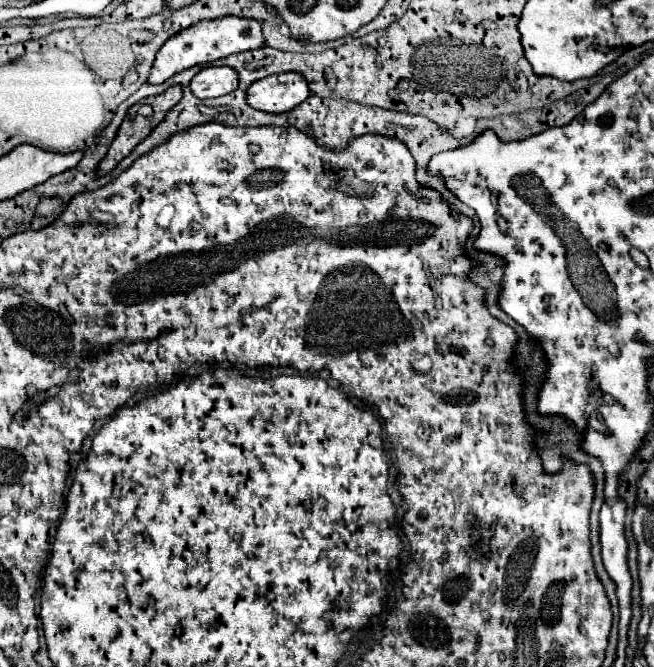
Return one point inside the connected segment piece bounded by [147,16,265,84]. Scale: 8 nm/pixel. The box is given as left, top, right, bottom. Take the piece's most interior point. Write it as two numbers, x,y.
208,40

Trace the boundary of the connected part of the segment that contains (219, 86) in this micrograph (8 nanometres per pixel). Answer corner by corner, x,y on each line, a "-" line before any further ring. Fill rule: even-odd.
209,66
203,68
199,74
193,76
191,80
191,92
197,98
217,98
233,92
237,88
237,72
227,66

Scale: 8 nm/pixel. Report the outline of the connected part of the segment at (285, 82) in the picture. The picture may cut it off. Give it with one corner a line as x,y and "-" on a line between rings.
285,72
253,82
247,90
247,104
261,112
281,114
299,106
309,94
307,82
301,74

